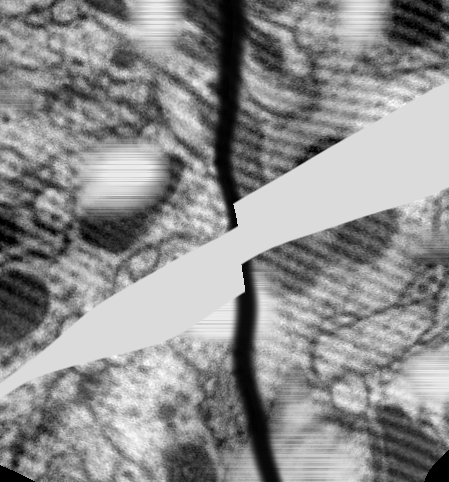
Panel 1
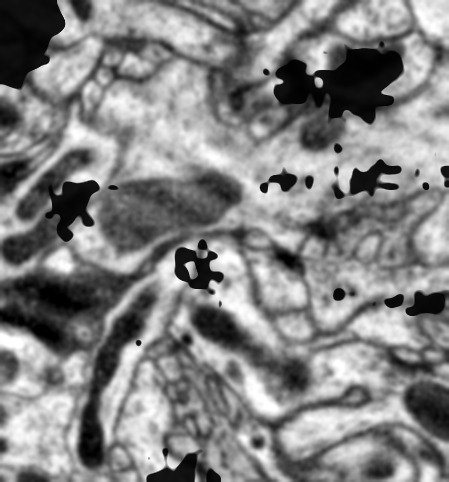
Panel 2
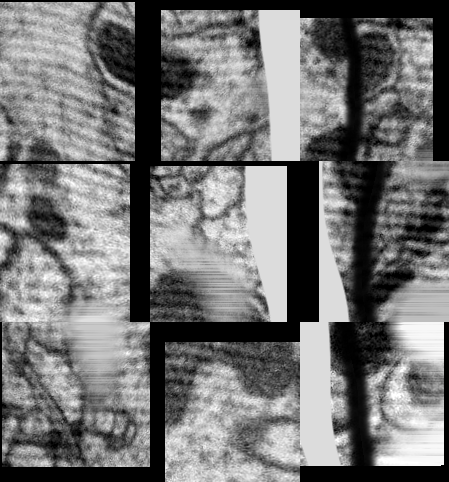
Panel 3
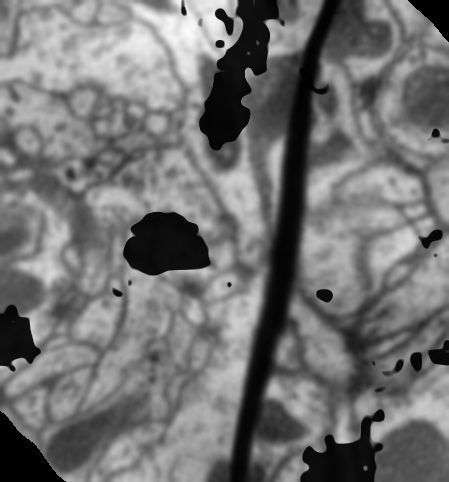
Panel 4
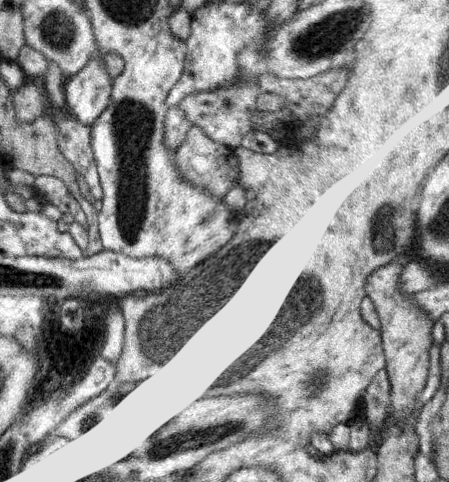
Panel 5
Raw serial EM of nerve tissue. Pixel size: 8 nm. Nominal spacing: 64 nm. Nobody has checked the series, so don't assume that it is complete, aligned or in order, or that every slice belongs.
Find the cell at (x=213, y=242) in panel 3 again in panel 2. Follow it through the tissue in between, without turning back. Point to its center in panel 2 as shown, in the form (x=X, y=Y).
(x=443, y=403)

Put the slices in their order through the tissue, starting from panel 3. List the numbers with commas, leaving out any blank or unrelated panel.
3, 1, 5, 2, 4

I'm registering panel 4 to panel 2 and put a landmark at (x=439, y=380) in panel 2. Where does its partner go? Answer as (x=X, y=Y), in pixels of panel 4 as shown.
(x=38, y=316)

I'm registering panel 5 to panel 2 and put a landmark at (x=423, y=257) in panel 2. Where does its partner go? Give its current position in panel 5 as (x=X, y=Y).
(x=285, y=51)

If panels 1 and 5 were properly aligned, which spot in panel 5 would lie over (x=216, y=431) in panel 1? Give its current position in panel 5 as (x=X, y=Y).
(x=298, y=85)

